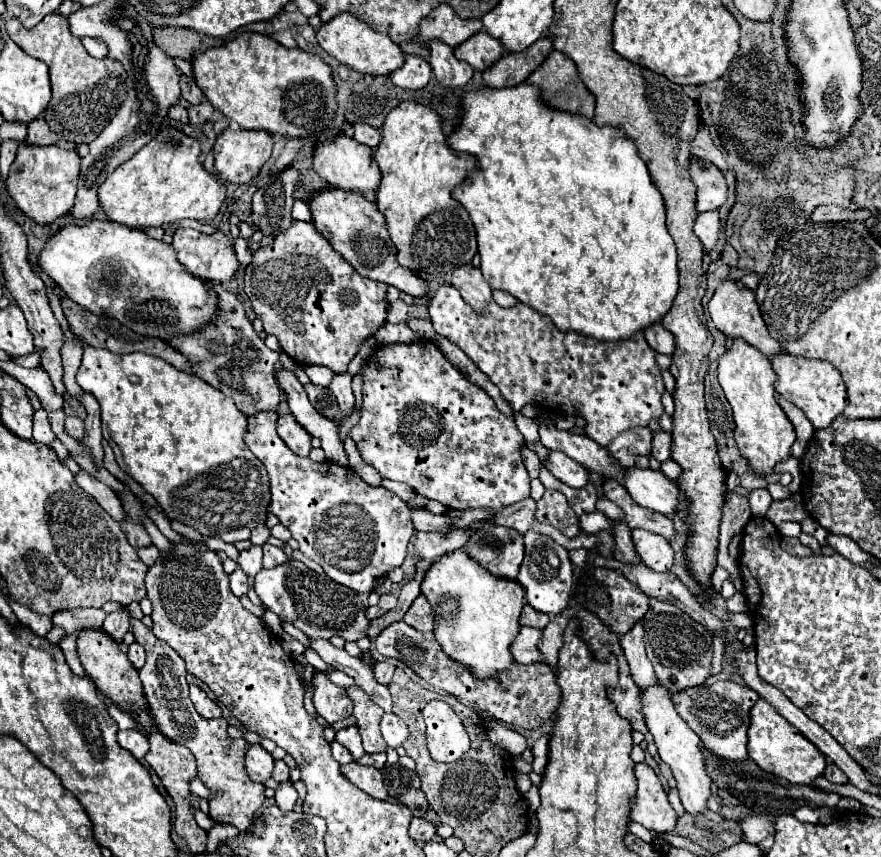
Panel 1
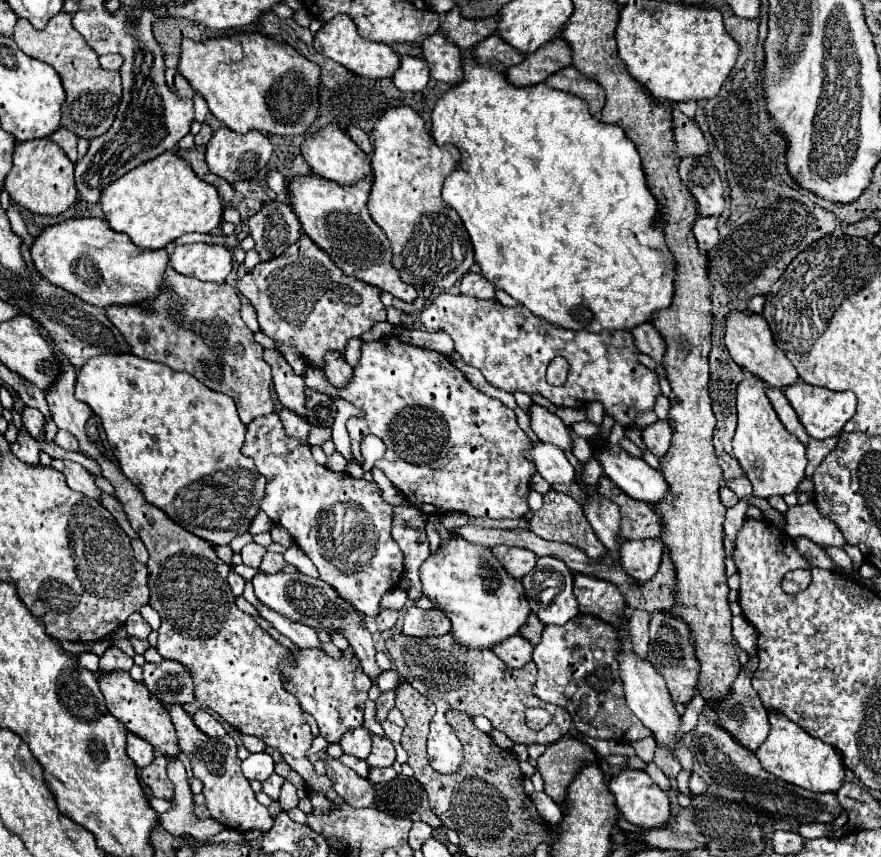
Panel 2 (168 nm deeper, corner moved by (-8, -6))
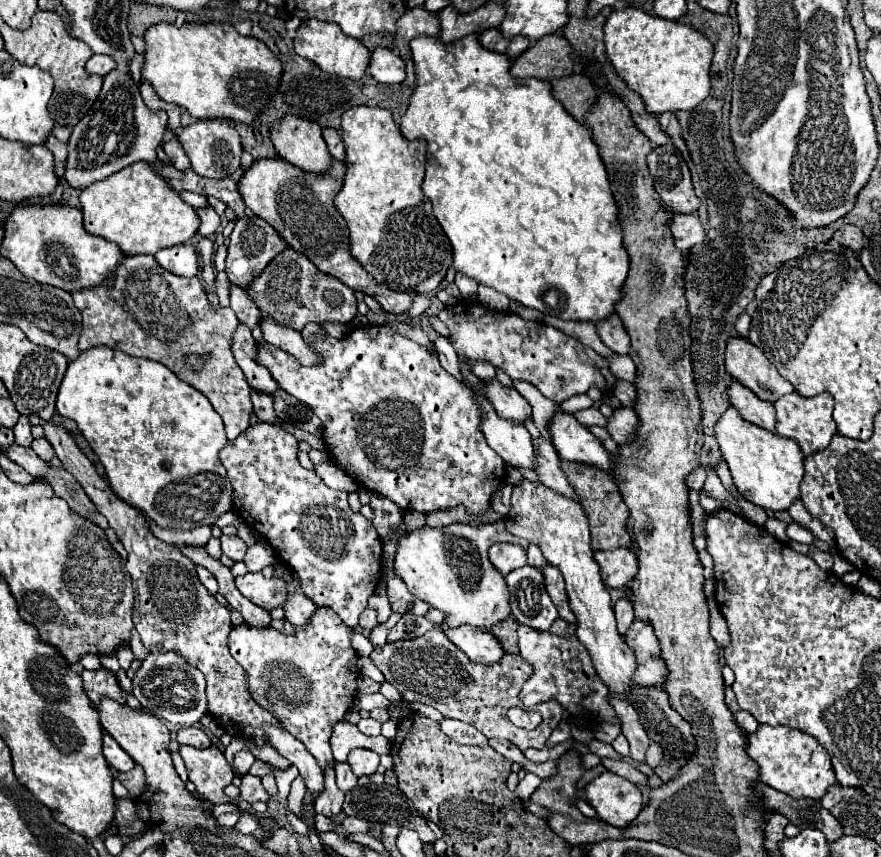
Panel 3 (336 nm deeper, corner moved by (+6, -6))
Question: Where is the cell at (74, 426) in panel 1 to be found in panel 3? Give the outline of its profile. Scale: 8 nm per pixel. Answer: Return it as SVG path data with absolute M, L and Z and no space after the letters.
M47 438L33 440L31 448L33 448L33 452L35 452L41 460L45 460L45 462L49 462L49 460L53 458L53 454L55 454L55 450L53 450L53 446L47 442Z

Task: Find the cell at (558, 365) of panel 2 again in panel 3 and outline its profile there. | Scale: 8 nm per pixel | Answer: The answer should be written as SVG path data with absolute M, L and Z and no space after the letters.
M513 382L513 386L527 398L527 402L531 404L533 410L533 422L539 428L541 436L545 436L549 440L549 422L553 418L553 414L559 410L559 406L555 402L551 402L549 398L545 398L543 394L539 394L529 382Z

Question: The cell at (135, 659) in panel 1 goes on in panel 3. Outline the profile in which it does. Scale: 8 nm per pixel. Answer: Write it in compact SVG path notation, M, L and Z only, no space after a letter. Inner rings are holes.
M173 652L149 654L147 660L143 660L133 680L133 696L141 702L141 706L147 712L161 716L163 720L179 726L191 726L199 722L205 714L209 714L203 674L197 668L193 668L189 662L185 662L185 658ZM181 686L183 686L183 692L181 692ZM175 692L179 692L181 696L177 696Z

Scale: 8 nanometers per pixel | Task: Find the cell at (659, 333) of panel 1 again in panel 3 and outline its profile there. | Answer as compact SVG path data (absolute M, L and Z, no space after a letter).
M611 314L609 318L597 322L597 334L611 352L617 352L617 354L629 352L629 336L617 314Z

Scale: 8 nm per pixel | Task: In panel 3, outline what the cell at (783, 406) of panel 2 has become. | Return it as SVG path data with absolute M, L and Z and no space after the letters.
M731 382L727 396L729 404L739 412L743 420L761 426L769 432L775 432L775 408L771 402L759 400L755 394L751 394L749 388L741 386L739 382Z

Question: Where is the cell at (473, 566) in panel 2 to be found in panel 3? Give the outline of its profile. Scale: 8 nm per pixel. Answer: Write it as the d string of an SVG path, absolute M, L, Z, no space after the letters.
M503 520L481 526L461 522L453 522L441 528L421 526L407 532L399 540L393 558L393 570L405 582L407 590L413 596L447 614L445 626L471 624L489 630L493 624L505 620L511 614L505 578L493 568L487 558L487 550L495 542L513 542L525 549L530 544L523 538L509 534Z

